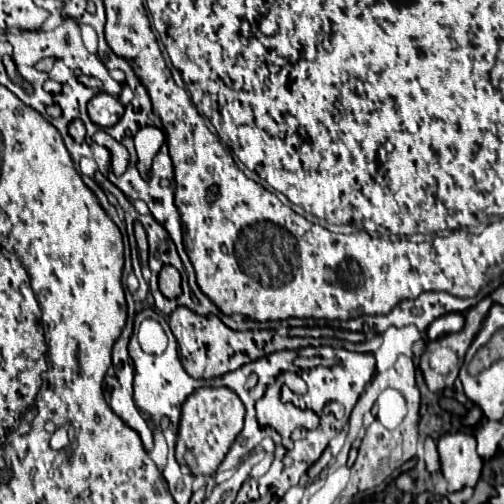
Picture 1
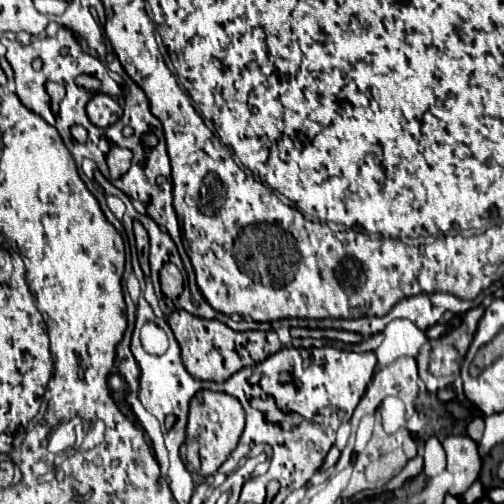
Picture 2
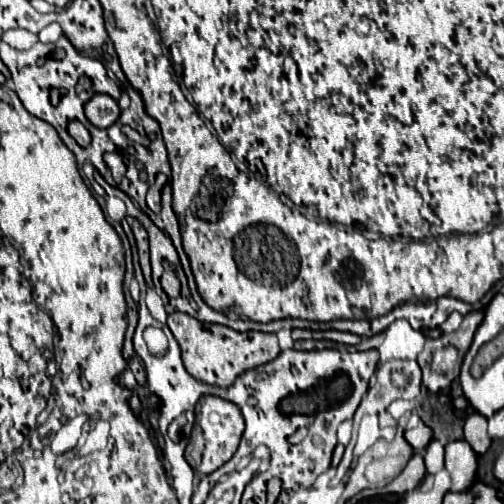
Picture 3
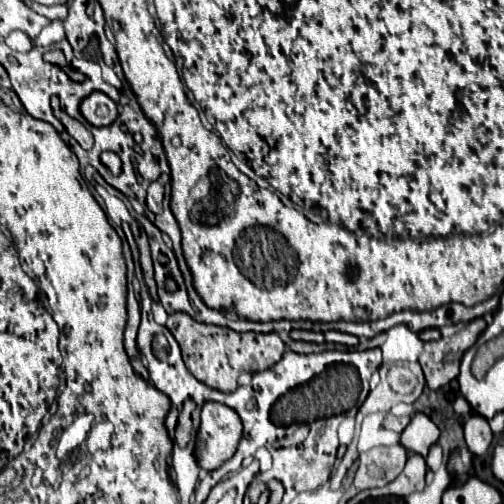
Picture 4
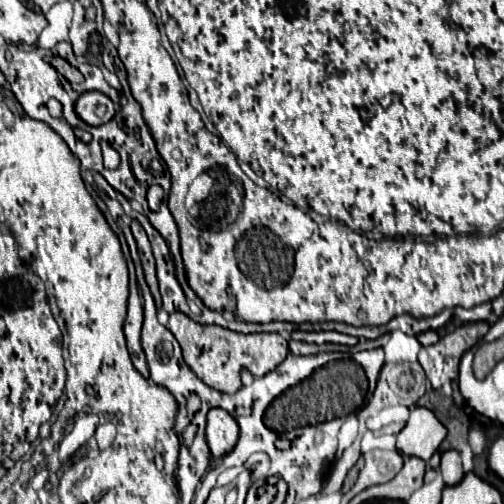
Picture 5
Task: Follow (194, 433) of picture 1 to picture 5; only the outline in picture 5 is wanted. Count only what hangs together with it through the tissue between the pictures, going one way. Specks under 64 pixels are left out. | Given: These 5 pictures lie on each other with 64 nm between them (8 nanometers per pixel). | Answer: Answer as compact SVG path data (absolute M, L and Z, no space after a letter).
M212 408L212 412L208 412L206 432L212 456L216 458L224 456L224 452L230 452L238 440L238 424L232 420L232 416L228 416L228 412L220 408Z

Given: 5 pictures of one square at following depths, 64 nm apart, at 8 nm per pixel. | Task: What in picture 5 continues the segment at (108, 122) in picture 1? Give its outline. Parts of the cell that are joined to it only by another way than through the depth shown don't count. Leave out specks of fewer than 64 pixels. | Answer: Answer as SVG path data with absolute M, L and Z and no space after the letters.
M84 92L76 100L74 112L90 126L106 124L114 116L114 102L102 92Z

